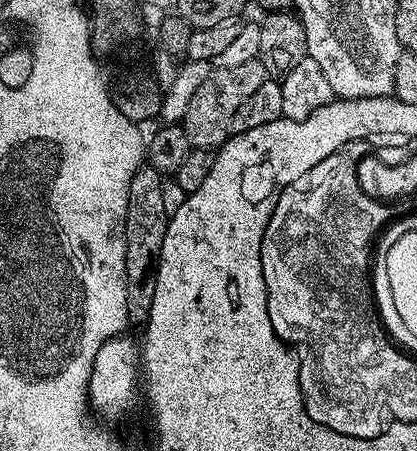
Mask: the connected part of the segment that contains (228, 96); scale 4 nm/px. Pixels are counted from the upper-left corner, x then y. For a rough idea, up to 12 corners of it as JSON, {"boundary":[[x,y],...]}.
{"boundary":[[259,58],[215,68],[182,120],[193,148],[218,149],[269,75]]}

